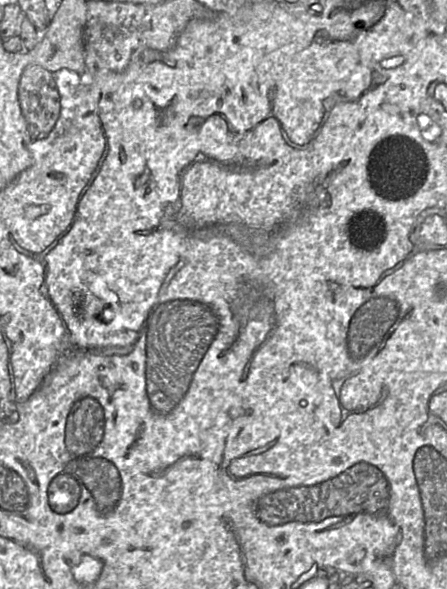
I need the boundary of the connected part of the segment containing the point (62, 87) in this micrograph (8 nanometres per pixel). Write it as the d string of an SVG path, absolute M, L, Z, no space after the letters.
M87 67L84 73L77 73L64 68L53 72L52 75L60 95L61 109L54 128L46 138L50 145L52 145L54 140L63 132L64 119L68 119L68 117L71 116L75 95L79 86L92 82L92 75L87 71Z

